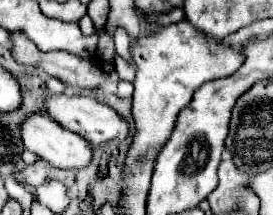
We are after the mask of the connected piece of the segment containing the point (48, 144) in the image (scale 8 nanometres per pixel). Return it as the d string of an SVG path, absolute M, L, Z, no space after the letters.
M31 115L21 125L21 137L29 151L57 169L83 169L93 161L93 145L81 135L57 125L49 115Z

